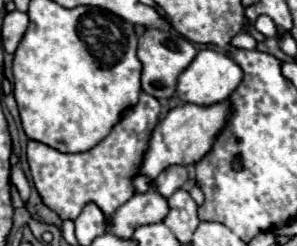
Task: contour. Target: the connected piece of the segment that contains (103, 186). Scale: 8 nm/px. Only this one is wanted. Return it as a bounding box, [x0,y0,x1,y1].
[28,92,160,218]

